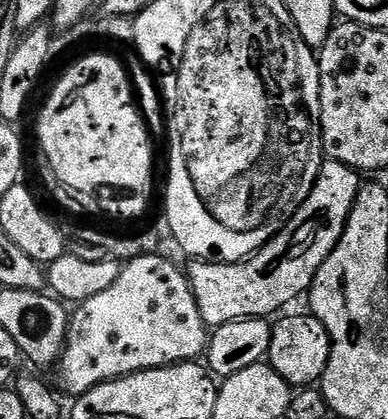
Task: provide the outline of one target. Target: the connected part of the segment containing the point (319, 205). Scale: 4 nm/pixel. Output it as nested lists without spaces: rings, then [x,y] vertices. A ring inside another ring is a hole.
[[[325,160],[306,203],[287,221],[281,233],[269,239],[257,253],[233,265],[193,260],[192,266],[187,266],[186,276],[207,325],[215,327],[247,317],[268,319],[273,316],[271,313],[279,314],[279,309],[295,297],[303,293],[305,296],[311,290],[316,272],[339,243],[361,186],[362,177],[357,170]]]

